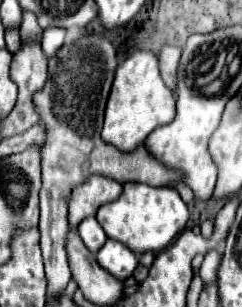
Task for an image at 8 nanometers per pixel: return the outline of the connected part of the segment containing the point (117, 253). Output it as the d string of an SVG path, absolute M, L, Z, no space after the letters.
M106 240L106 244L96 254L96 260L114 278L120 278L120 282L124 282L128 276L132 276L136 264L138 264L136 254L132 254L132 250L128 250L124 244L120 244L116 240Z

